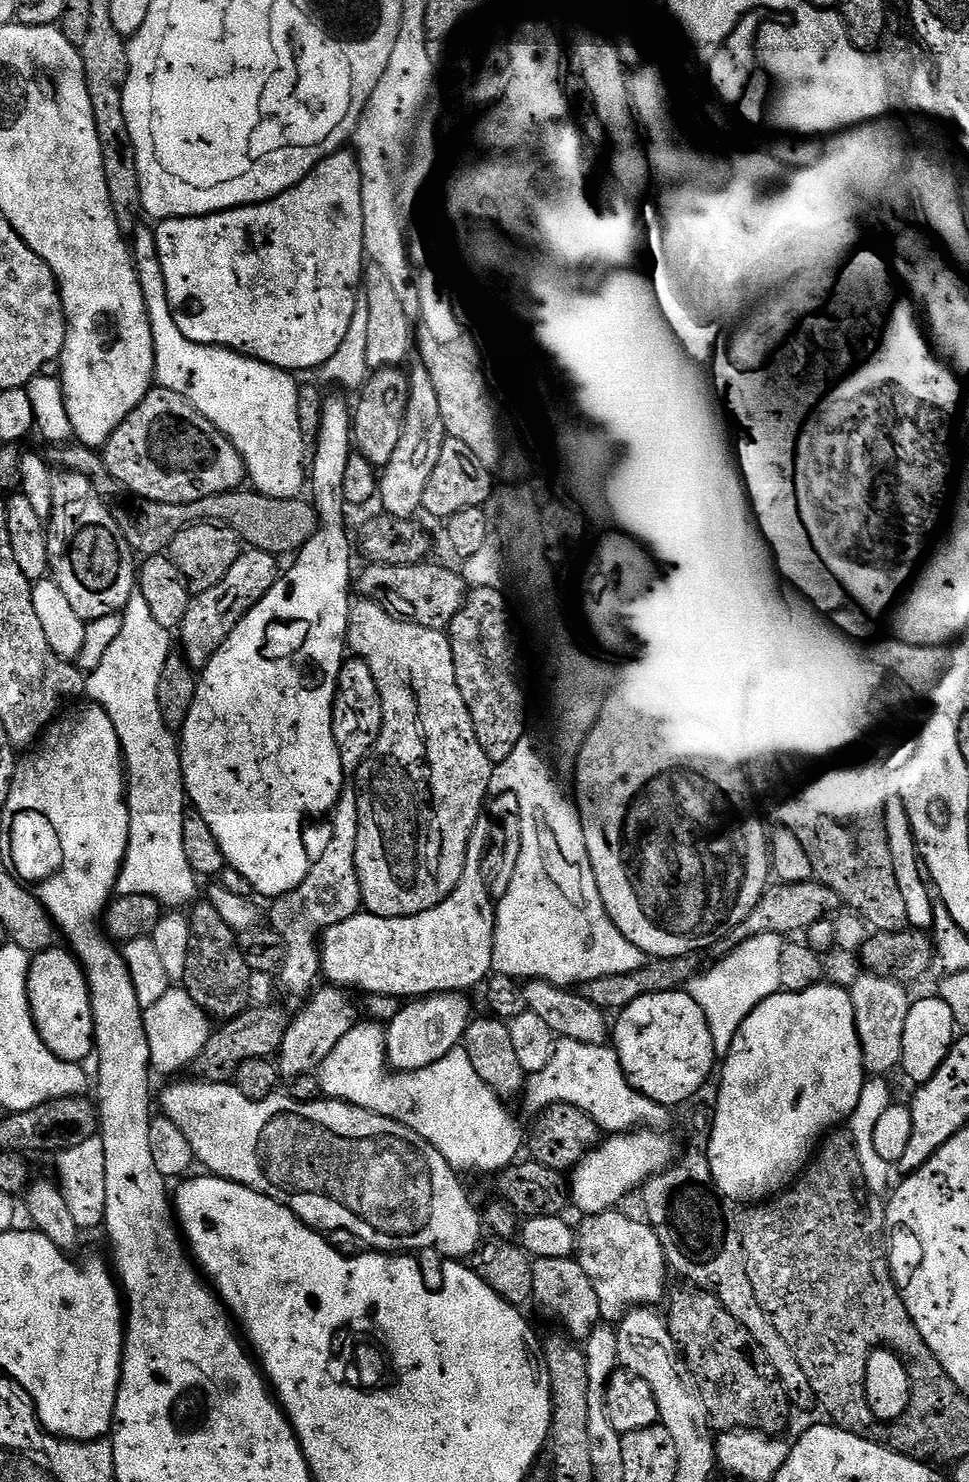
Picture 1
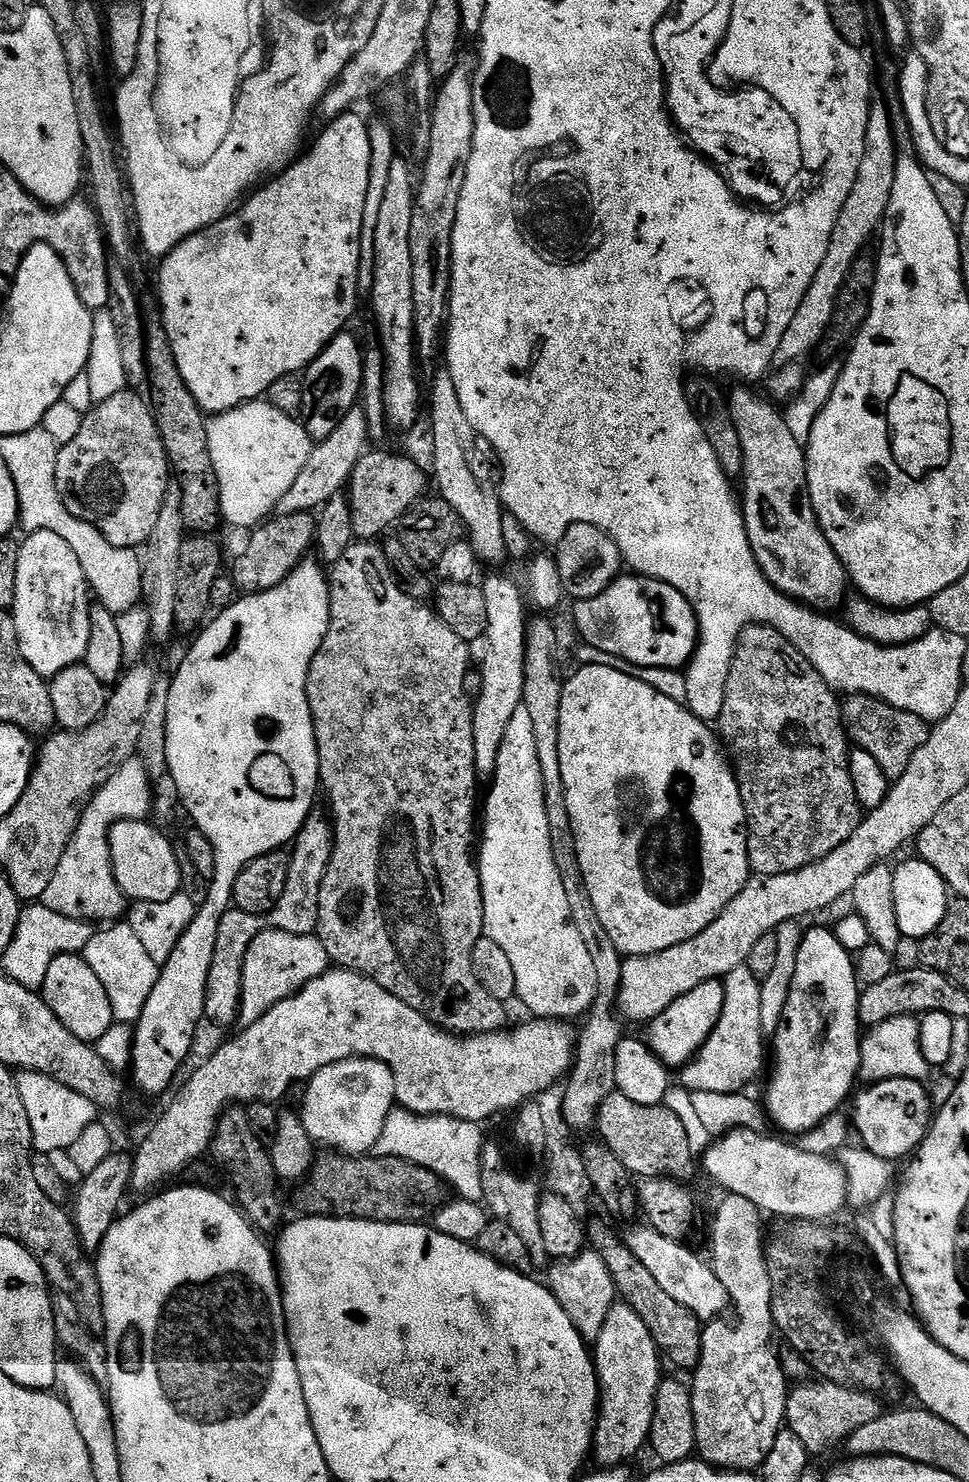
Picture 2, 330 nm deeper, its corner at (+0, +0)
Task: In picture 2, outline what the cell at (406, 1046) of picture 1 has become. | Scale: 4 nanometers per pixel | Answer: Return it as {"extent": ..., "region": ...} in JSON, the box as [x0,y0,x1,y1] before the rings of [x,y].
{"extent":[299,1056,396,1156],"region":[[[353,1056],[351,1060],[334,1062],[320,1068],[307,1081],[304,1092],[304,1109],[299,1109],[301,1121],[306,1126],[306,1134],[317,1145],[328,1150],[335,1150],[346,1156],[362,1156],[371,1153],[376,1147],[378,1138],[386,1126],[386,1118],[396,1104],[396,1087],[394,1074],[382,1062],[367,1060],[365,1056]]]}

